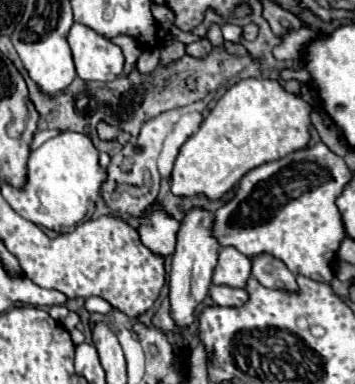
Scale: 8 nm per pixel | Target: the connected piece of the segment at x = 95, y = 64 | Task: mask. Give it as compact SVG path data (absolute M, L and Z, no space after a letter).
M81 23L71 27L69 47L77 75L83 81L113 81L123 73L121 49Z

